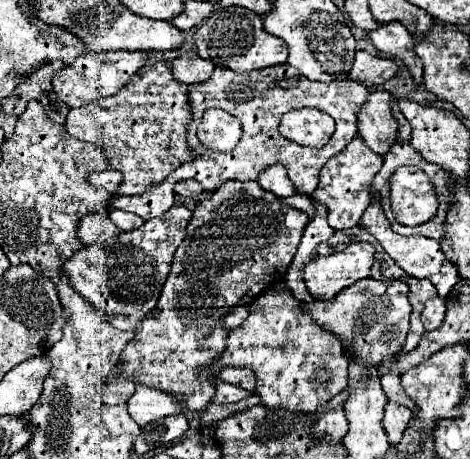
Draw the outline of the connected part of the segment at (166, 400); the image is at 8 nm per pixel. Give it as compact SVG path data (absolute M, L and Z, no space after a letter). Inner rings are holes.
M138 384L134 396L128 400L128 412L138 426L146 426L158 418L178 414L184 410L180 410L180 404L170 394Z

